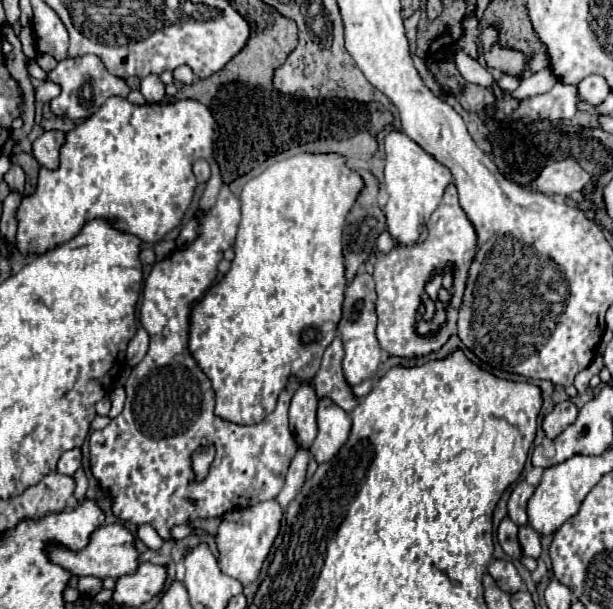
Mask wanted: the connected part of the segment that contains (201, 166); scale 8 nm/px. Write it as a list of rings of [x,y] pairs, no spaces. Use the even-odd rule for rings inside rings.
[[[197,160],[197,162],[193,164],[193,174],[197,176],[197,182],[199,182],[199,184],[207,182],[207,180],[209,180],[209,176],[211,176],[209,162],[207,162],[207,160]]]

